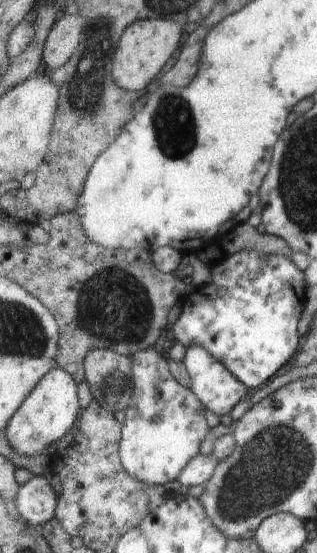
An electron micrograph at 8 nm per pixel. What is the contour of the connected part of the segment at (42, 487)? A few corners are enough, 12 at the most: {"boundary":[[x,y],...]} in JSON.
{"boundary":[[45,476],[19,491],[20,513],[30,525],[52,521],[56,493]]}

